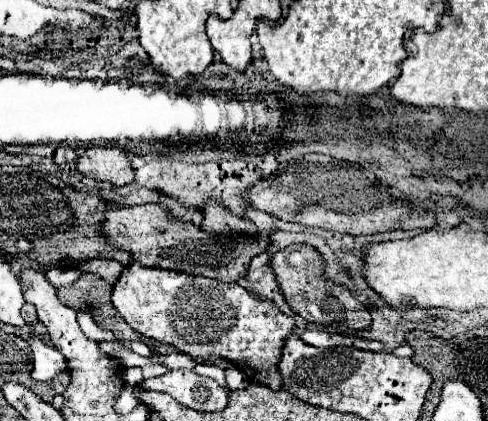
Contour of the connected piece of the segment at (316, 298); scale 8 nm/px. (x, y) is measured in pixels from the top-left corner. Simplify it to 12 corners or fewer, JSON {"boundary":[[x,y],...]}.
{"boundary":[[307,245],[269,263],[291,311],[337,333],[369,329],[347,287]]}

